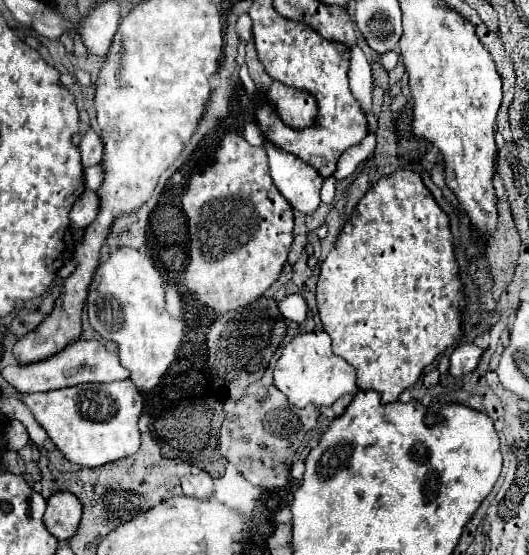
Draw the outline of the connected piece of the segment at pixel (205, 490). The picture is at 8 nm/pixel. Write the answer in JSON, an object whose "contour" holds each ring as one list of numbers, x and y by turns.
{"contour":[[198,472,198,474,190,474,182,478,182,488,186,496,198,496,198,498,206,498,212,494,212,478,206,472]]}

